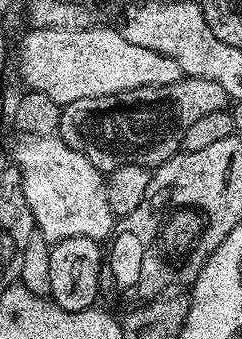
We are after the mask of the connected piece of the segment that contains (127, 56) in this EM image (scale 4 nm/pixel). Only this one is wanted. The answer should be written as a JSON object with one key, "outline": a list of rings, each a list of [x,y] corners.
{"outline":[[[91,25],[84,30],[43,30],[32,28],[22,42],[22,78],[29,89],[44,93],[59,104],[72,100],[84,100],[96,96],[119,94],[125,90],[135,90],[141,86],[163,86],[179,82],[183,78],[176,60],[156,52],[152,48],[140,48],[122,35],[121,29],[110,26]]]}

